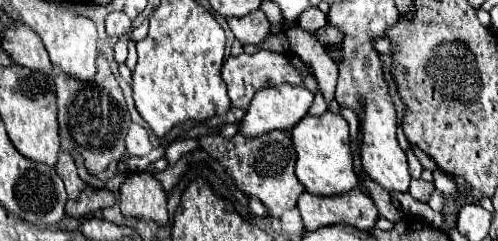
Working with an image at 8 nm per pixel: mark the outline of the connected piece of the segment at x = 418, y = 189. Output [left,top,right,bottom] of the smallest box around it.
[410,179,436,201]

